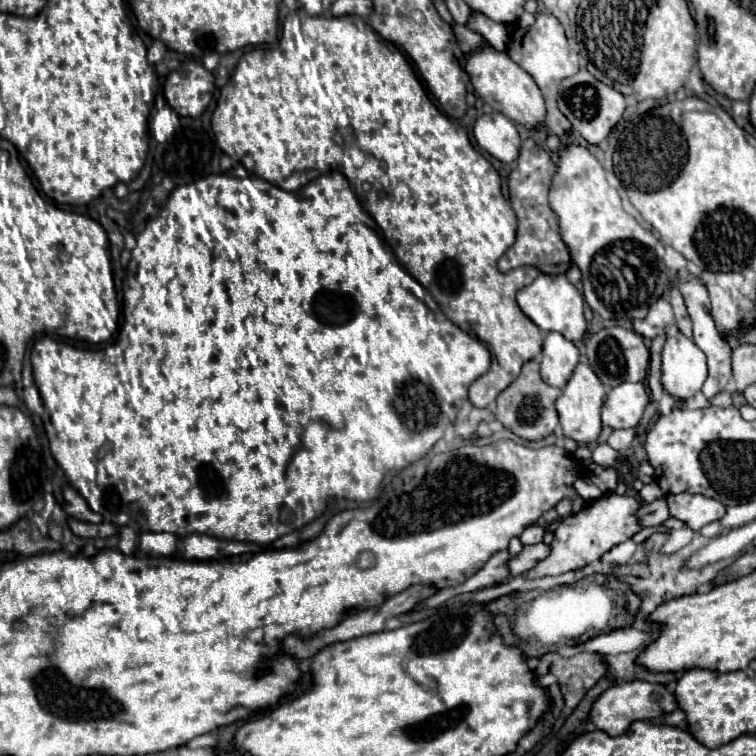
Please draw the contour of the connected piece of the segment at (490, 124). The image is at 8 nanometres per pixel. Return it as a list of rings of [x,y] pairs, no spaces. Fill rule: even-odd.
[[[500,112],[484,114],[474,122],[474,138],[482,150],[500,162],[512,162],[518,158],[520,134],[516,124]]]

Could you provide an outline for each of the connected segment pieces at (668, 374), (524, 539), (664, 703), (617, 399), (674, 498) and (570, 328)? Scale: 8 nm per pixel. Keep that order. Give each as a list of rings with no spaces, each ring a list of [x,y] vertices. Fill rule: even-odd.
[[[680,332],[666,338],[662,350],[662,386],[674,398],[692,398],[708,376],[704,352]]]
[[[530,526],[520,534],[522,544],[538,544],[544,538],[544,528],[542,526]]]
[[[620,682],[610,686],[608,690],[604,690],[592,704],[588,720],[602,732],[606,732],[608,736],[620,736],[632,722],[636,720],[652,720],[652,718],[660,718],[666,712],[676,710],[678,704],[674,700],[674,694],[668,692],[664,686],[660,684],[650,684],[650,682]]]
[[[622,382],[606,396],[602,410],[602,424],[610,428],[634,428],[642,420],[644,408],[650,402],[648,388],[644,384]]]
[[[668,494],[666,502],[670,508],[670,516],[682,520],[692,530],[700,530],[702,526],[716,522],[726,514],[722,502],[702,494]]]
[[[540,274],[530,286],[522,288],[516,296],[520,310],[544,332],[560,332],[568,340],[576,342],[584,336],[586,332],[586,319],[584,316],[585,301],[583,295],[576,290],[574,284],[568,282],[564,274],[558,276],[548,276]]]

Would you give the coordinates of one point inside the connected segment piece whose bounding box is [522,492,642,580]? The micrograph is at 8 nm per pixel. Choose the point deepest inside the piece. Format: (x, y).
(582, 538)

